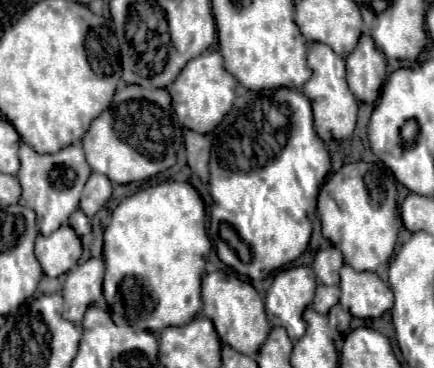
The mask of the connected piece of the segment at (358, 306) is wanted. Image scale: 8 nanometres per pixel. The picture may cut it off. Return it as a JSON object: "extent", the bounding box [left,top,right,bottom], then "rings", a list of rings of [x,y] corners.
{"extent":[340,265,394,317],"rings":[[[344,265],[340,269],[340,279],[340,305],[348,309],[354,317],[380,317],[394,303],[394,295],[388,283],[384,283],[376,273],[360,273]]]}

